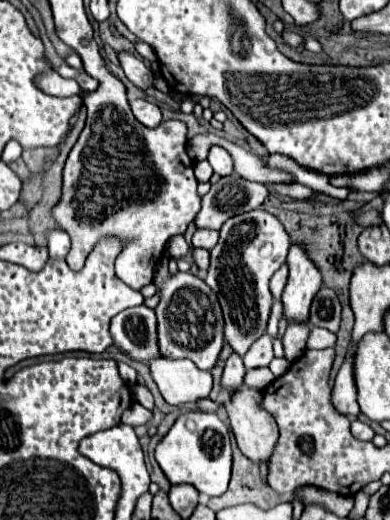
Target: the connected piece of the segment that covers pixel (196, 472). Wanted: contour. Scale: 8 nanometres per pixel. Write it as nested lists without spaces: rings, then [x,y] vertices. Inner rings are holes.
[[[206,412],[182,414],[168,430],[168,434],[158,442],[154,458],[172,486],[192,484],[200,494],[206,494],[210,498],[222,496],[228,490],[230,468],[232,468],[230,436],[228,428],[216,414],[206,414]]]

